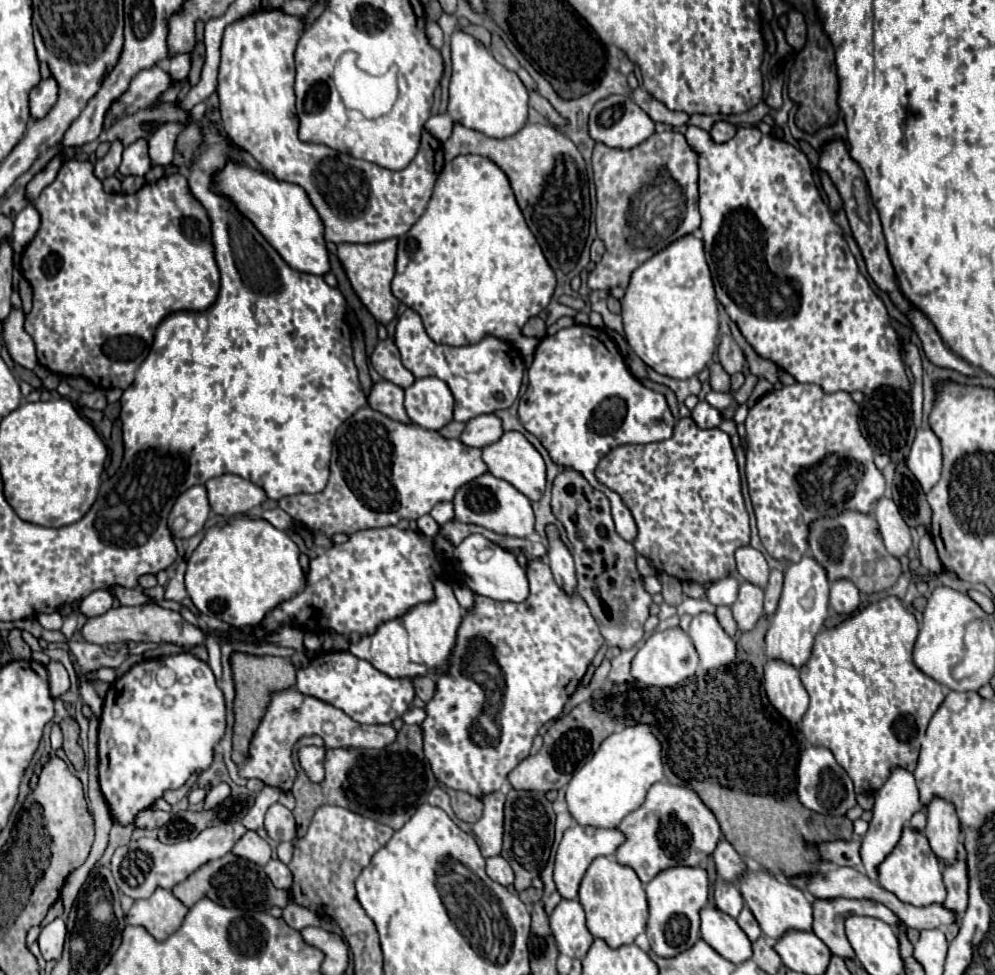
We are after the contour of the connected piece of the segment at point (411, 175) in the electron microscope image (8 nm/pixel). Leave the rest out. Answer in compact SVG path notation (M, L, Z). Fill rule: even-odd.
M259 8L253 14L235 20L225 28L221 40L221 66L219 66L219 86L217 86L223 128L233 142L245 148L261 164L265 172L269 172L277 180L299 184L309 194L315 210L319 212L325 224L325 240L335 244L341 242L365 244L365 242L381 242L381 240L403 236L427 208L435 180L443 168L441 142L433 138L427 130L423 130L421 148L417 156L411 160L411 164L405 170L399 172L381 168L367 160L357 160L329 146L301 142L297 138L299 120L295 114L295 92L293 92L293 80L295 80L293 52L303 30L305 30L303 16L291 16L279 8Z

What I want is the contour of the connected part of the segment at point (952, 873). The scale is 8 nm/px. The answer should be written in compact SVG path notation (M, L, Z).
M959 858L955 864L943 866L943 882L947 888L947 898L945 898L943 906L949 908L951 912L957 912L957 916L961 916L967 908L967 898L969 898L965 860Z

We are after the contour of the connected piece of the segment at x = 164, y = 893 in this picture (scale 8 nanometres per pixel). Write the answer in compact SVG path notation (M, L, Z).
M157 888L149 898L137 900L125 920L127 924L143 926L155 940L165 940L181 926L187 912L189 908L171 890Z

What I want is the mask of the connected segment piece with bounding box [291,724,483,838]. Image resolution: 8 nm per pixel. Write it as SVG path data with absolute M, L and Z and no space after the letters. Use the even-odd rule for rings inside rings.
M403 724L403 728L397 732L397 740L381 750L369 750L369 748L327 750L325 782L313 784L303 774L301 766L297 770L297 780L293 782L291 788L291 794L295 796L293 816L297 822L297 836L301 838L307 832L313 812L323 804L347 808L351 812L357 812L365 818L371 818L375 822L387 824L393 830L397 830L409 820L409 816L413 816L413 812L421 804L425 804L429 792L435 786L441 786L449 794L451 808L459 820L477 822L481 818L483 802L477 796L449 790L447 786L439 784L439 780L433 776L429 762L423 756L423 738L421 738L421 728L417 724Z

